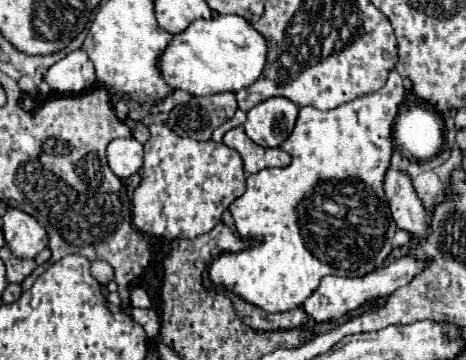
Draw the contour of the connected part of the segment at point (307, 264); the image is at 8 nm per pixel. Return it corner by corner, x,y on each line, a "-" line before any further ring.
391,70
385,86
373,94
359,96
327,112
313,106
299,108
297,124
283,142
283,150
291,156
291,164
251,174
245,194
229,206
243,248
239,252
225,252
213,260
209,268
211,282
231,288
237,296
265,312
287,312
301,306
327,274
363,276
383,266
397,230
383,194
383,176
393,152
391,126
403,98
403,78
397,70

